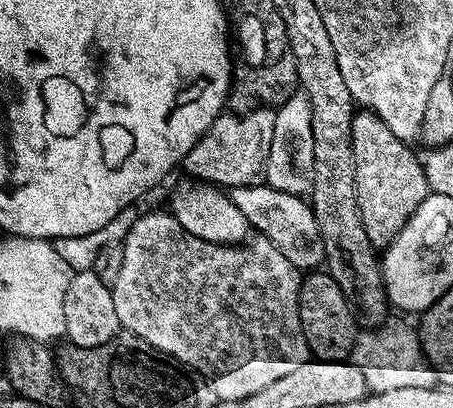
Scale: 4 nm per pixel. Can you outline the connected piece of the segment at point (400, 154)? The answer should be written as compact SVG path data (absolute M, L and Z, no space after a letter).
M355 112L352 151L356 155L356 203L360 207L360 219L375 250L382 251L394 242L396 235L400 235L416 207L424 203L431 191L424 175L422 157L414 154L407 142L396 139L382 120L374 121L376 117L375 113L361 117Z

